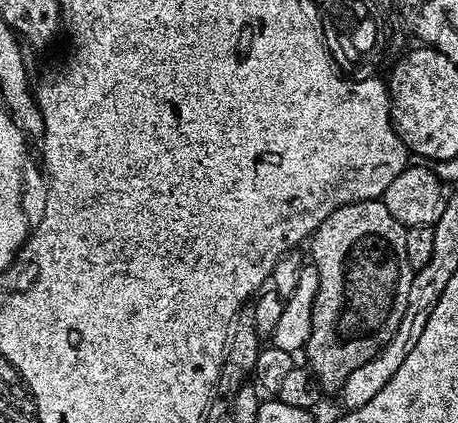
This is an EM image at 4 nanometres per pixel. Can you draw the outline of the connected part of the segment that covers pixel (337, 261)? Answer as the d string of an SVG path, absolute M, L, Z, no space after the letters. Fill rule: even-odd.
M383 200L351 201L349 205L339 205L321 223L310 238L311 245L310 261L318 271L318 295L314 299L306 365L320 381L321 390L339 391L344 388L346 379L350 379L350 374L358 371L362 363L374 359L392 342L406 315L414 276L410 259L406 259L406 226L386 211Z

